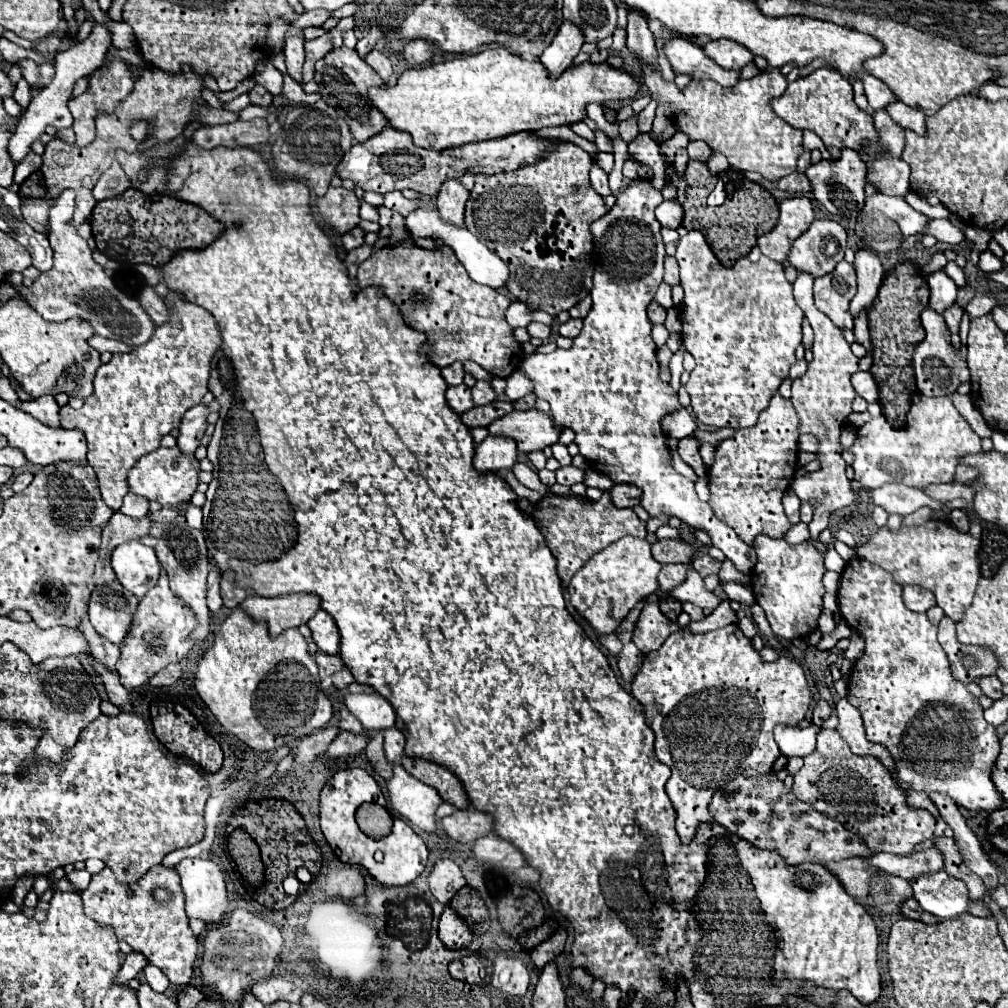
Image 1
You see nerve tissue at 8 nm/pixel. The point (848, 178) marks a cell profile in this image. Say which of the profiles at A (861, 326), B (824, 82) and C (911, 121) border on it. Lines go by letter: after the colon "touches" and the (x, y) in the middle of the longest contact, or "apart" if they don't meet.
A: apart
B: touches (846, 147)
C: apart

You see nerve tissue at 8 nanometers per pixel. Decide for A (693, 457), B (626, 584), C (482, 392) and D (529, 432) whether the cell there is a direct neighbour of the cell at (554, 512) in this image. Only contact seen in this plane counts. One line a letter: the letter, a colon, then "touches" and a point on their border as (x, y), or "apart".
A: apart
B: touches (600, 550)
C: apart
D: apart

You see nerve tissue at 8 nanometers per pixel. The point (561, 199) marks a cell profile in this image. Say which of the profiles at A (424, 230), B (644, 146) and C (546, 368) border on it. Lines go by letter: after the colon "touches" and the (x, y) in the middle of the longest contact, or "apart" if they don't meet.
A: touches (490, 250)
B: apart
C: touches (592, 251)

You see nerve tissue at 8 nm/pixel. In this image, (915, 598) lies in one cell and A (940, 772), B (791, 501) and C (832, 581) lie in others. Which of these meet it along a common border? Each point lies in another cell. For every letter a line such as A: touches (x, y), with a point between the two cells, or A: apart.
A: touches (907, 605)
B: apart
C: apart

